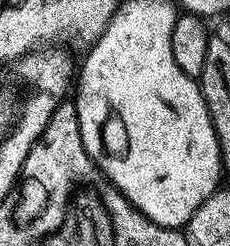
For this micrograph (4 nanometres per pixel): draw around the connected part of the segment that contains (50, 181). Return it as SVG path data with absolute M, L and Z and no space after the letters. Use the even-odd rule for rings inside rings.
M64 102L57 107L49 124L46 125L45 132L26 158L22 177L39 183L39 188L18 187L17 192L25 192L25 198L27 198L25 210L29 210L29 212L41 212L43 208L45 208L45 212L53 212L51 208L53 208L55 192L63 193L66 190L72 190L73 187L75 190L89 190L94 187L93 182L102 181L102 174L88 156L81 140L74 103Z

